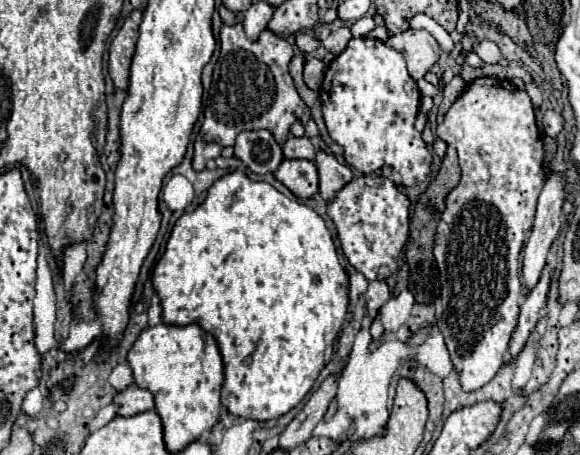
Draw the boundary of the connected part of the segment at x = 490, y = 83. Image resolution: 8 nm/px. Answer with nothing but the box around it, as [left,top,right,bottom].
[433,77,543,391]

